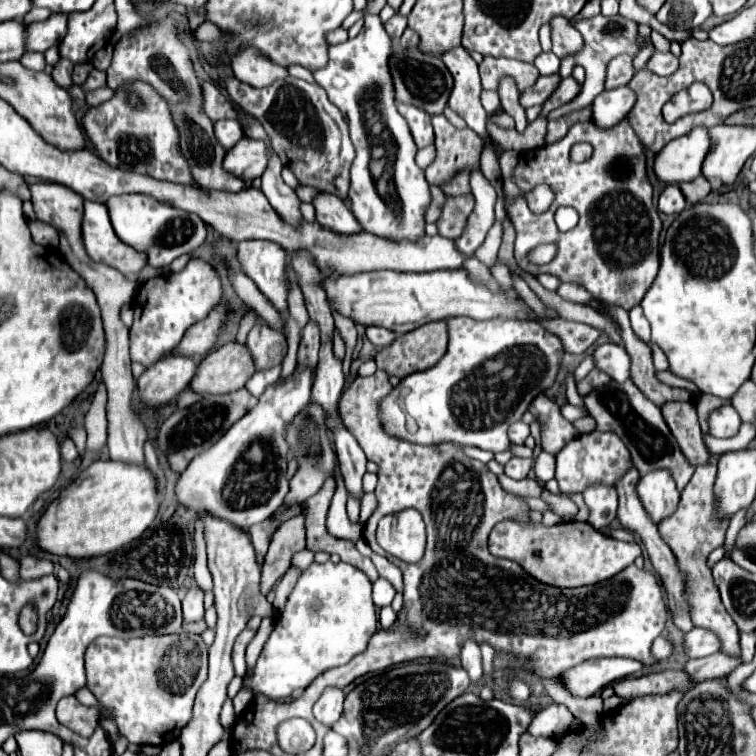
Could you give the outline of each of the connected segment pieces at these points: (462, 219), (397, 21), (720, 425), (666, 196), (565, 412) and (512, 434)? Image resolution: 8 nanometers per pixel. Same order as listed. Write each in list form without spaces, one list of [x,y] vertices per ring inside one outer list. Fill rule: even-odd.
[[[450,197],[442,209],[442,217],[436,223],[440,235],[448,239],[460,237],[466,225],[466,217],[472,213],[472,209],[474,209],[472,197]]]
[[[394,15],[386,25],[386,31],[388,31],[388,35],[392,37],[392,39],[400,39],[402,37],[402,33],[404,33],[404,29],[406,29],[406,17],[402,17],[402,15]]]
[[[724,405],[708,415],[708,431],[712,437],[732,437],[740,429],[740,417],[732,405]]]
[[[676,185],[664,187],[664,191],[658,199],[658,211],[666,213],[666,215],[678,215],[684,207],[686,207],[686,199],[684,199],[682,191]]]
[[[564,405],[562,407],[562,417],[564,419],[568,419],[568,421],[576,421],[576,419],[580,419],[580,417],[584,417],[588,411],[584,409],[584,407],[578,407],[578,405]]]
[[[518,421],[518,423],[512,423],[510,425],[510,431],[508,431],[508,437],[512,443],[518,443],[522,445],[526,441],[526,437],[530,435],[530,427],[524,423],[524,421]]]

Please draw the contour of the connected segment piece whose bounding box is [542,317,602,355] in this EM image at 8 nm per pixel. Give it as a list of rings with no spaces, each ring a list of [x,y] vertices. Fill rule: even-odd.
[[[562,317],[552,319],[550,323],[542,323],[542,327],[548,327],[548,331],[554,331],[554,335],[558,335],[562,339],[564,351],[568,353],[584,353],[600,335],[602,331],[586,325],[586,323],[576,323],[576,321],[566,321]]]

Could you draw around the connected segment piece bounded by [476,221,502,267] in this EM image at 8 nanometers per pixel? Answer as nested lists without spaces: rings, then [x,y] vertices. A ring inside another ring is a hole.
[[[496,221],[496,223],[492,225],[492,229],[488,231],[484,245],[476,251],[476,257],[478,257],[486,267],[494,267],[500,241],[502,241],[502,225]]]

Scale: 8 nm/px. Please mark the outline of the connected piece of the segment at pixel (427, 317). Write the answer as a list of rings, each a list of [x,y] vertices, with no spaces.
[[[370,271],[370,273],[358,273],[358,275],[340,275],[336,279],[324,279],[322,289],[326,291],[330,307],[350,317],[354,323],[366,325],[366,337],[374,347],[386,347],[394,341],[394,333],[408,333],[414,331],[420,325],[426,325],[430,321],[440,321],[444,317],[456,317],[466,315],[474,319],[490,319],[490,317],[518,317],[518,319],[530,319],[536,313],[518,297],[514,289],[506,289],[504,293],[492,293],[490,289],[476,285],[470,281],[466,271],[430,271],[430,273],[396,273],[396,271]]]

